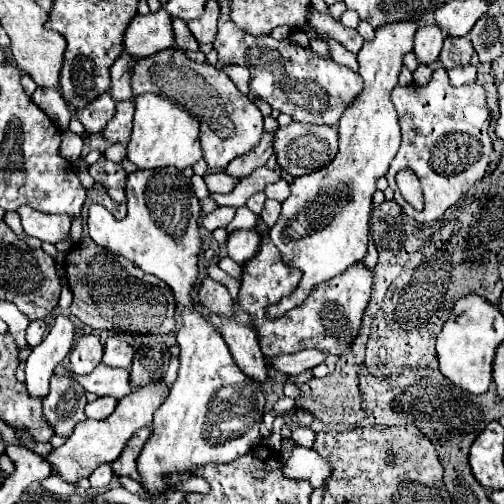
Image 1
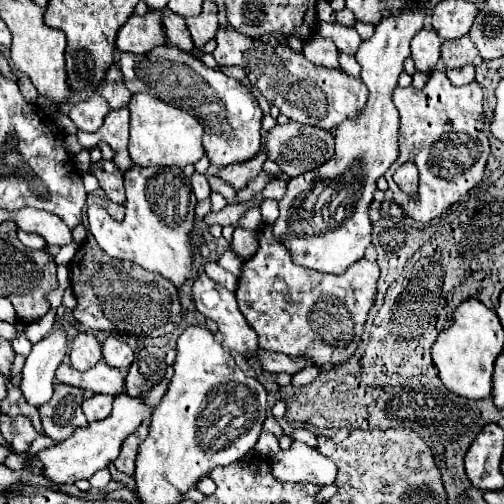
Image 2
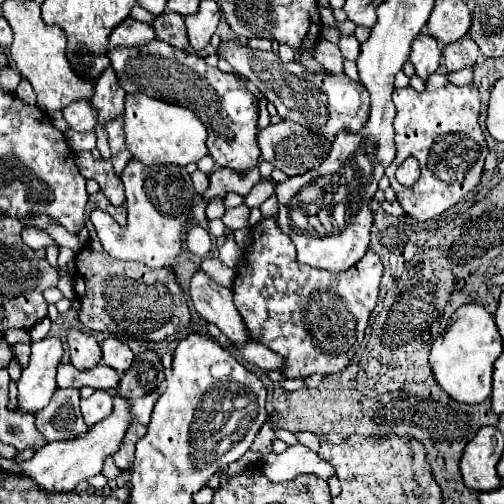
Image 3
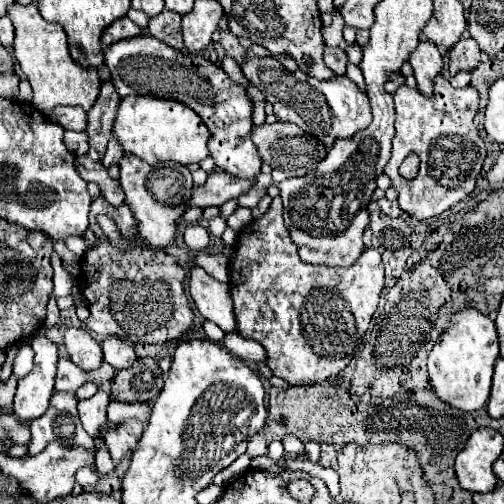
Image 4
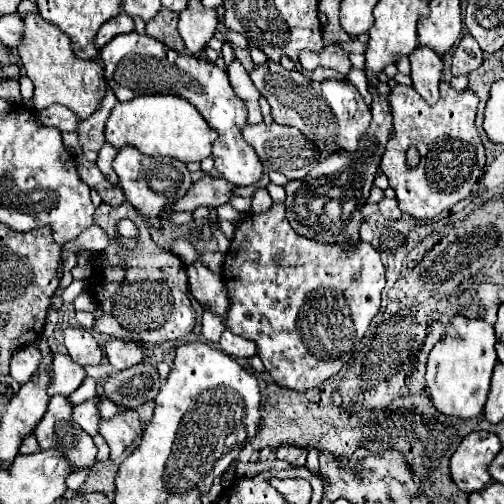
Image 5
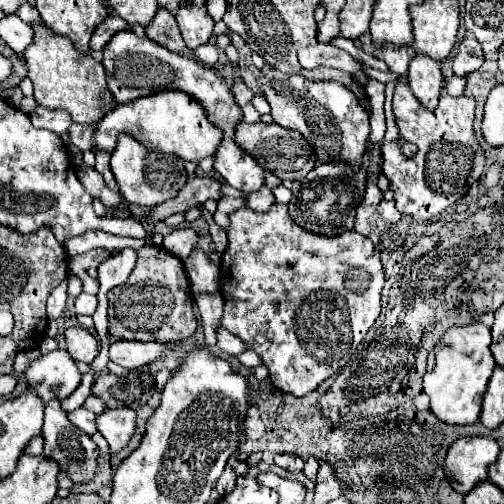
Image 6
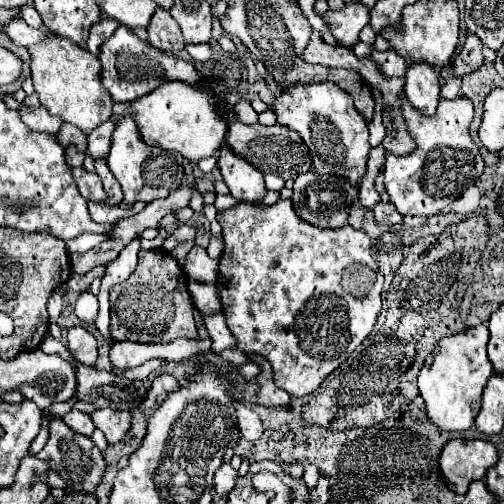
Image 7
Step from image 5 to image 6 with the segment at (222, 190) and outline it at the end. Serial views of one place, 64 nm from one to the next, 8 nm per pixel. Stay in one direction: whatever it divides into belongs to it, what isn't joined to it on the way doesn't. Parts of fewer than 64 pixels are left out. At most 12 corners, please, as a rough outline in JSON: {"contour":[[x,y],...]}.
{"contour":[[190,180],[176,198],[156,204],[142,224],[158,224],[170,214],[186,212],[208,198],[220,200],[222,182]]}

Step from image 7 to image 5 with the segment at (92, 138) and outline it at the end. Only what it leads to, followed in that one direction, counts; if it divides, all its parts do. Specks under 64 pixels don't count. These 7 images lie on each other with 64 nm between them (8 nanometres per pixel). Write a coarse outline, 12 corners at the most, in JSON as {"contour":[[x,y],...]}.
{"contour":[[182,96],[118,102],[104,140],[200,162],[218,134]]}

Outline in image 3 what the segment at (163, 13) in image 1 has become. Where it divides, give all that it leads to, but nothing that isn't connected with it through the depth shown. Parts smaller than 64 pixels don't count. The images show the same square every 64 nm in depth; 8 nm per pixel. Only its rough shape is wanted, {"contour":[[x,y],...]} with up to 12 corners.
{"contour":[[126,18],[108,36],[108,46],[140,46],[154,40],[150,24]]}

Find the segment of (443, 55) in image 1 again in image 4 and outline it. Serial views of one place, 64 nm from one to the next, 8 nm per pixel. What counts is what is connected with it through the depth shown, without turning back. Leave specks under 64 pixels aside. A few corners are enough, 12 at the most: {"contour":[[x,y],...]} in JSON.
{"contour":[[470,36],[450,48],[450,74],[480,64],[478,42]]}

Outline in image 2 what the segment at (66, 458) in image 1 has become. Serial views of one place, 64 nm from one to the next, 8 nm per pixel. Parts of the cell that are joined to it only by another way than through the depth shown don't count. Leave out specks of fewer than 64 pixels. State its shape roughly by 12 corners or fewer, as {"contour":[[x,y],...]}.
{"contour":[[116,396],[108,418],[36,454],[52,486],[92,478],[152,414]]}

